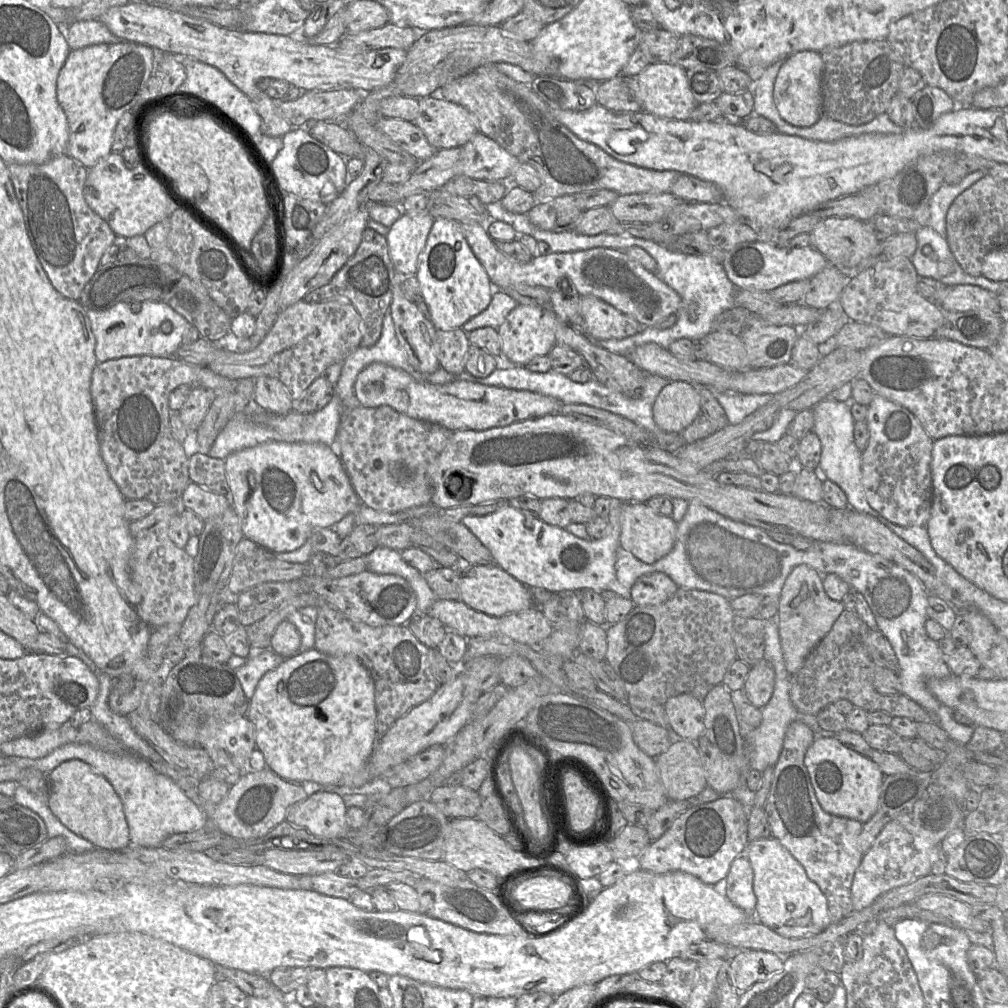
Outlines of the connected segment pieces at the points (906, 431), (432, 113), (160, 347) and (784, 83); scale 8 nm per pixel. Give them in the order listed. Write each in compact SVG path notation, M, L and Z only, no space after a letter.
M875 395L868 406L869 441L862 452L862 485L869 505L901 526L925 526L931 513L934 440L907 408Z
M437 93L419 100L419 111L414 124L436 150L462 147L479 132L474 117L463 106L445 100Z
M146 300L119 302L104 311L86 311L96 340L95 356L98 363L133 356L173 357L182 346L182 338L191 325L169 305Z
M820 51L795 52L783 61L773 89L774 103L783 120L797 127L811 127L823 116L822 71Z

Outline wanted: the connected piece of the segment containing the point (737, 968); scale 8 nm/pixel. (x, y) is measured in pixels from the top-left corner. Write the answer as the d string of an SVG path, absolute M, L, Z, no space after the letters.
M740 950L730 960L731 978L740 992L751 988L783 968L784 958L763 950Z

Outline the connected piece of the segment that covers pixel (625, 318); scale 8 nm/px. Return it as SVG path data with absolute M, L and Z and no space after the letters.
M592 295L581 297L580 314L592 340L622 339L637 334L643 328L632 316Z

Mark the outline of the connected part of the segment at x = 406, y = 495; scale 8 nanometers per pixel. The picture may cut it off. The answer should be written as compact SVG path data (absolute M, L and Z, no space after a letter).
M355 406L340 422L336 450L362 504L383 512L399 512L431 503L428 469L447 445L452 431L411 418L390 406Z

